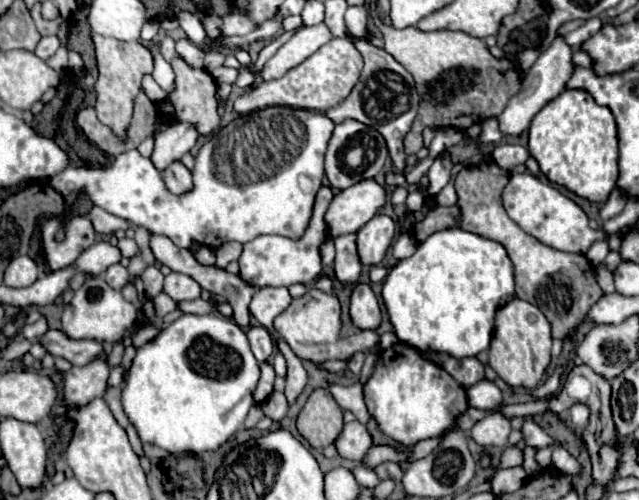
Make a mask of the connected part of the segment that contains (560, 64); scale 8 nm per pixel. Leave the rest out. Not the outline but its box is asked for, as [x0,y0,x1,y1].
[496,37,576,137]

